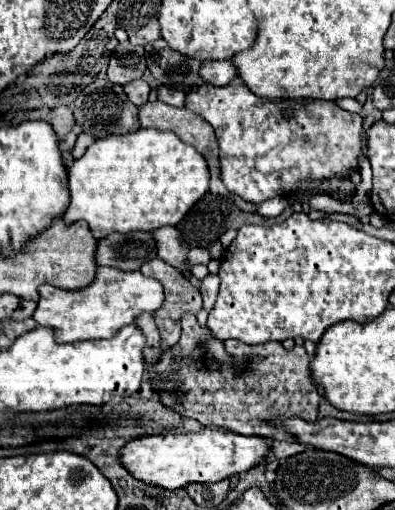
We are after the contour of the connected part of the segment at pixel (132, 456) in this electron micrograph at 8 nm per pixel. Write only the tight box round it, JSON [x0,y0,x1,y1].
[121,427,271,489]

